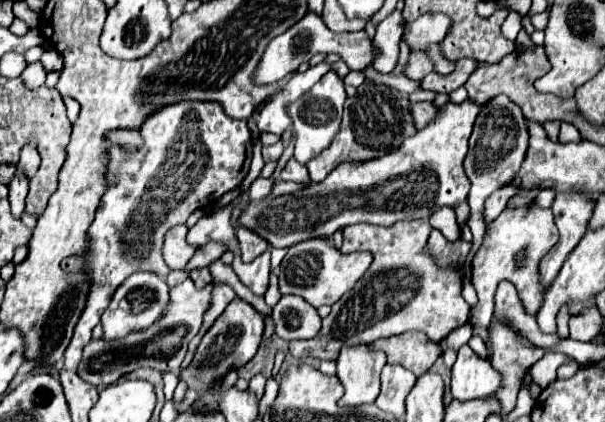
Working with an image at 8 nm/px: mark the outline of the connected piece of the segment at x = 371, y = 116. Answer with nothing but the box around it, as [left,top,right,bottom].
[307,81,415,181]

